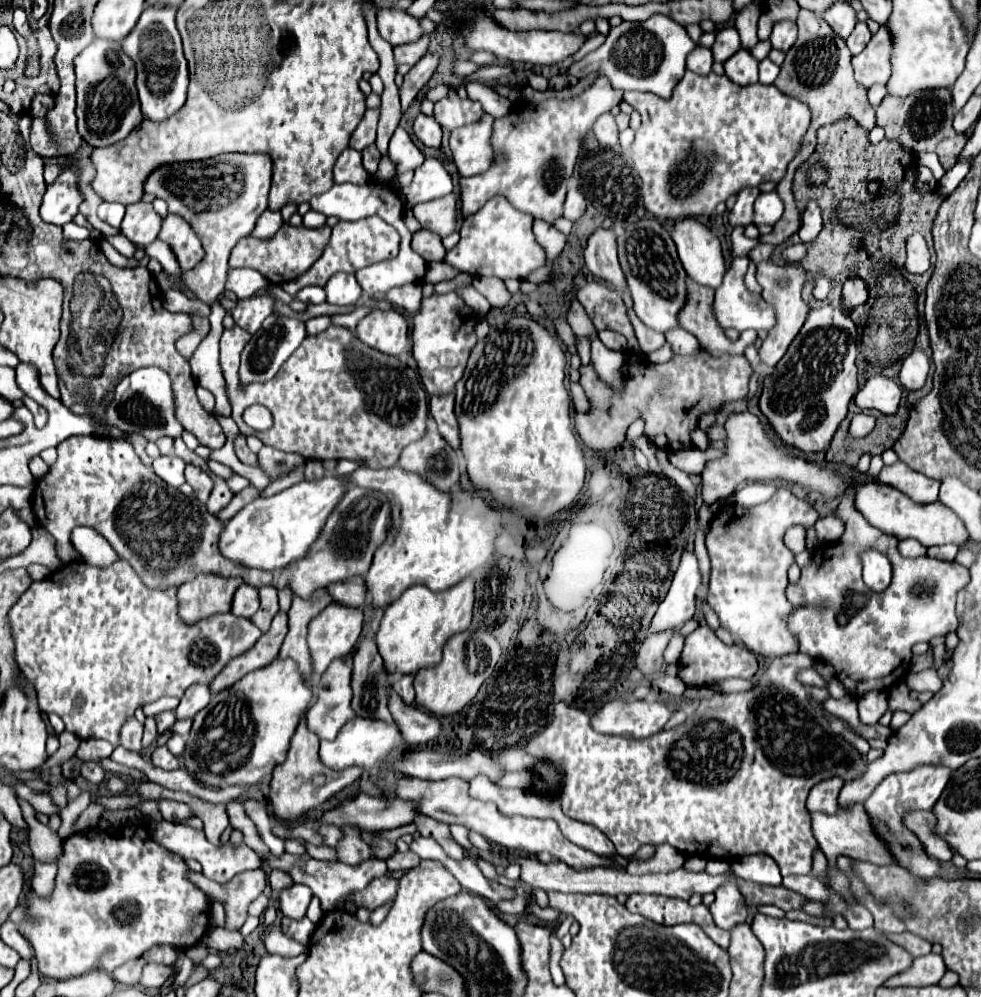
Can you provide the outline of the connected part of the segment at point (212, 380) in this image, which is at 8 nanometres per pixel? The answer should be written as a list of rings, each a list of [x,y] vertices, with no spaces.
[[[220,304],[212,306],[212,312],[210,312],[212,328],[210,328],[208,336],[200,342],[200,346],[194,350],[194,354],[190,358],[190,368],[192,368],[192,376],[194,376],[196,384],[202,388],[208,388],[214,394],[218,414],[230,416],[230,400],[226,394],[224,376],[220,370],[220,362],[218,362],[218,340],[224,332],[224,326],[222,326],[224,314],[226,314],[226,310]]]

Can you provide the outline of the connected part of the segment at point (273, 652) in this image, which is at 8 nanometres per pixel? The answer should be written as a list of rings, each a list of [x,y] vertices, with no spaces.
[[[280,610],[272,620],[270,630],[264,632],[248,652],[230,660],[230,664],[226,664],[226,668],[222,668],[222,672],[212,680],[210,684],[212,694],[224,688],[230,688],[230,684],[234,684],[234,680],[240,680],[246,672],[252,672],[270,664],[270,660],[278,656],[286,632],[288,632],[288,614]]]

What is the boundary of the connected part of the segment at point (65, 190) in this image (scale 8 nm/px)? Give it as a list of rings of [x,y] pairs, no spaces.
[[[66,170],[52,186],[48,186],[40,206],[40,216],[44,222],[64,226],[72,222],[72,218],[76,216],[80,202],[82,202],[82,196],[76,188],[74,172]]]

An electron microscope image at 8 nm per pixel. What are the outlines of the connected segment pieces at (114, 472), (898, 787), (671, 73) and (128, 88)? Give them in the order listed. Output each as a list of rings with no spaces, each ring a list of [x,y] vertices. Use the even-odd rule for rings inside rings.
[[[70,436],[58,444],[58,460],[38,482],[32,512],[54,536],[56,556],[62,562],[80,560],[70,544],[70,532],[78,524],[90,524],[110,540],[118,558],[130,562],[144,584],[152,588],[166,588],[166,584],[180,586],[198,572],[240,576],[256,588],[270,584],[274,578],[268,570],[246,568],[224,558],[218,548],[224,522],[210,514],[196,498],[184,496],[162,482],[124,438]]]
[[[922,764],[910,772],[898,772],[898,774],[886,776],[886,780],[882,780],[882,784],[878,784],[874,788],[874,792],[864,800],[864,808],[870,816],[874,834],[888,846],[888,852],[890,852],[894,864],[908,870],[918,880],[942,878],[942,864],[934,856],[926,854],[924,844],[904,824],[904,816],[914,810],[932,810],[934,804],[938,802],[938,798],[942,796],[948,780],[950,780],[950,768]]]
[[[654,14],[644,22],[622,22],[620,26],[610,28],[606,42],[598,50],[584,56],[580,62],[574,62],[568,68],[568,74],[576,78],[602,74],[610,80],[610,84],[614,84],[614,88],[652,92],[660,98],[670,98],[674,86],[686,72],[686,58],[694,48],[696,44],[690,40],[684,26],[680,26],[670,16]],[[648,36],[652,36],[650,48]]]
[[[96,38],[82,54],[74,60],[76,66],[76,116],[80,136],[94,148],[110,146],[124,140],[142,120],[140,100],[136,92],[136,68],[130,56],[124,54],[120,42]]]

